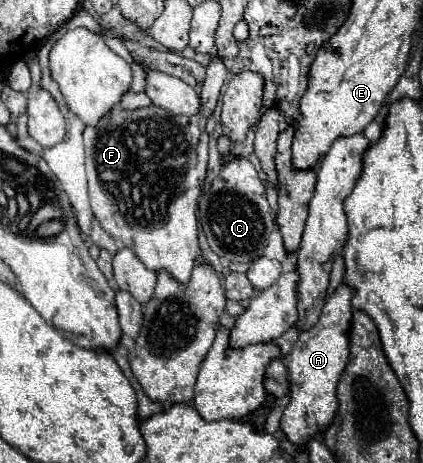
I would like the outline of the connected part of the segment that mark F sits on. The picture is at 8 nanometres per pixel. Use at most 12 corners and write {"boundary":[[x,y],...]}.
{"boundary":[[113,106],[83,130],[105,232],[179,282],[199,258],[201,112]]}

